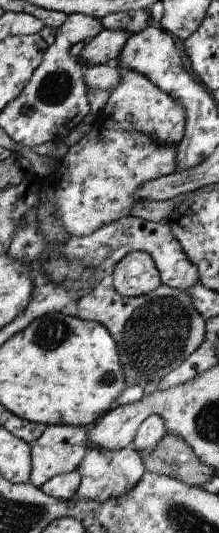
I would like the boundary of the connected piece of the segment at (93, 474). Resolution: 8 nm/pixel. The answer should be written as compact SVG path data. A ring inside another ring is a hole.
M92 447L84 456L82 462L77 467L81 475L81 482L78 491L74 495L74 501L92 500L106 501L112 497L120 497L128 491L132 491L143 479L146 473L146 465L143 457L133 447L121 450L104 449L104 447Z

